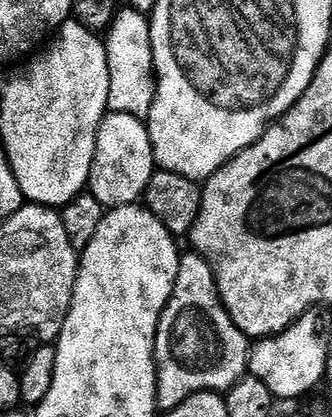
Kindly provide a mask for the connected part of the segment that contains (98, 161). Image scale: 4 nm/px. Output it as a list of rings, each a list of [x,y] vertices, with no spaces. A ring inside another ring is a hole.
[[[109,112],[96,136],[96,154],[87,184],[92,197],[109,210],[119,209],[122,205],[135,205],[143,198],[157,169],[147,124],[134,115]]]

